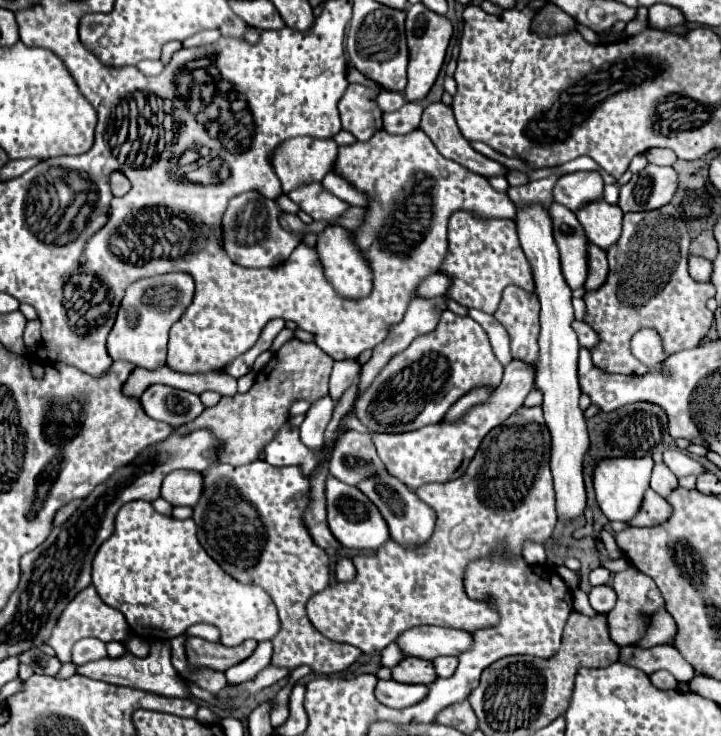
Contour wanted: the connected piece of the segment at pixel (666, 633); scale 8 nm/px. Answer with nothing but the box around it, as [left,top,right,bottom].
[635,609,677,647]

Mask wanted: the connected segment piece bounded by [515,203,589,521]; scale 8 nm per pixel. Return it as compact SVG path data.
M531 203L517 207L515 215L517 235L521 247L531 263L535 277L535 293L541 301L541 335L539 335L539 361L535 367L535 389L543 393L543 415L551 433L551 473L555 481L557 495L557 513L559 519L571 521L585 511L585 485L583 485L583 455L589 447L587 425L583 411L579 409L579 381L577 381L577 353L579 343L571 327L573 307L571 307L571 289L561 277L559 253L553 241L551 217L545 205Z

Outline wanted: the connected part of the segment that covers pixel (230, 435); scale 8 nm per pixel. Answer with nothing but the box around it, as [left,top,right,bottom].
[175,339,335,465]

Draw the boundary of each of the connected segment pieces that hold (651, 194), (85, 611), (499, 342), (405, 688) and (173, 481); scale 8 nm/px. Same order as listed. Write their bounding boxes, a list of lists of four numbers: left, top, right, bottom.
[[619,165,677,211],[45,585,129,663],[469,309,511,365],[375,679,429,709],[161,471,201,505]]

